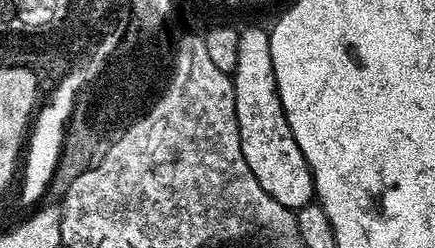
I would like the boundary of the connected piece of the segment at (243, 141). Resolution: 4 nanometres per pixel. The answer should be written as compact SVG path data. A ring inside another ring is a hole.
M250 26L241 31L240 56L236 60L232 81L240 148L244 152L244 160L248 160L248 168L252 168L252 176L260 180L260 188L264 188L272 200L284 204L289 210L296 212L301 206L311 205L316 198L314 177L308 168L308 160L304 160L304 152L300 152L300 144L296 144L296 136L292 136L292 128L288 128L288 120L280 104L272 68L269 29Z

